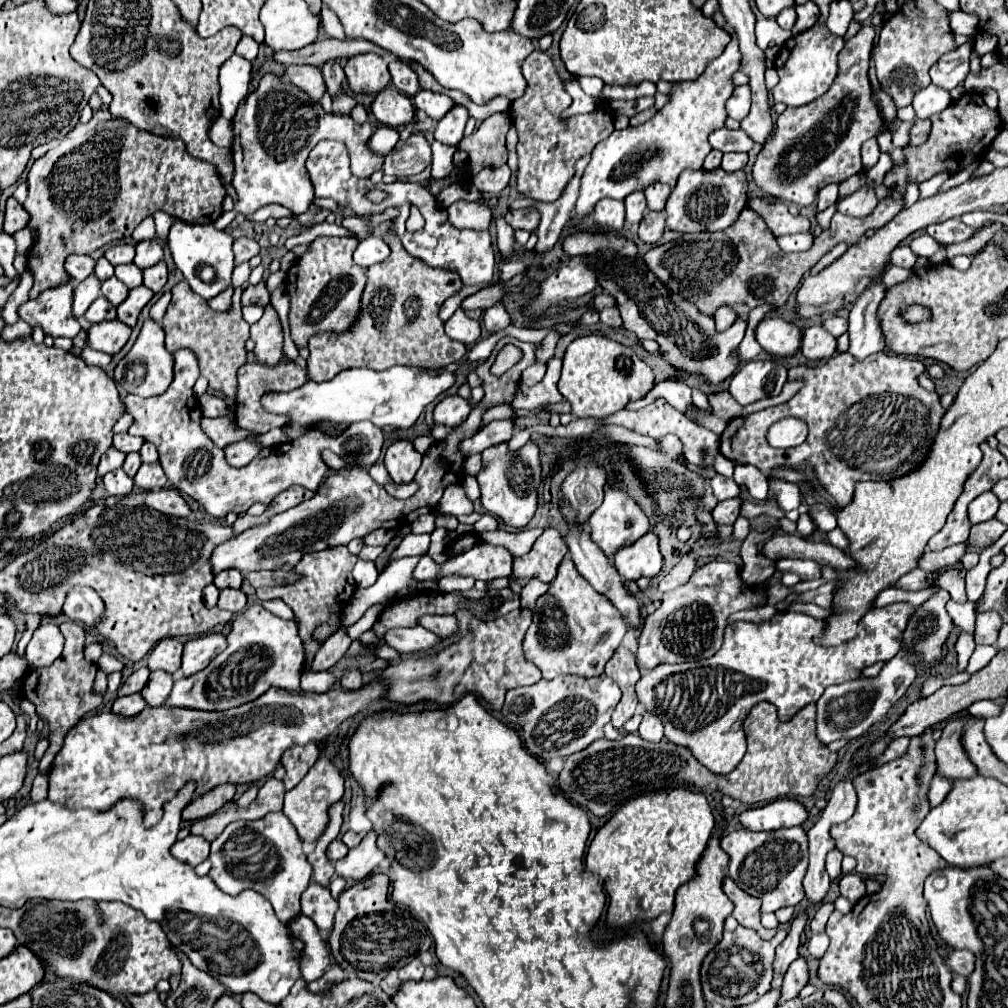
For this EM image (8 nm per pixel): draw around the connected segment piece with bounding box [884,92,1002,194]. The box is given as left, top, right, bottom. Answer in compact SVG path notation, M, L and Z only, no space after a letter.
M964 92L962 98L952 100L948 110L936 114L930 118L932 120L932 130L930 136L924 144L920 146L904 146L904 164L894 164L886 176L884 176L884 186L890 190L896 190L900 194L906 192L906 186L910 182L920 184L924 180L930 180L936 174L948 172L948 174L958 174L960 170L968 168L972 162L976 162L980 156L984 156L984 146L990 146L992 140L998 136L1002 130L1002 122L998 118L996 110L990 110L980 92Z

